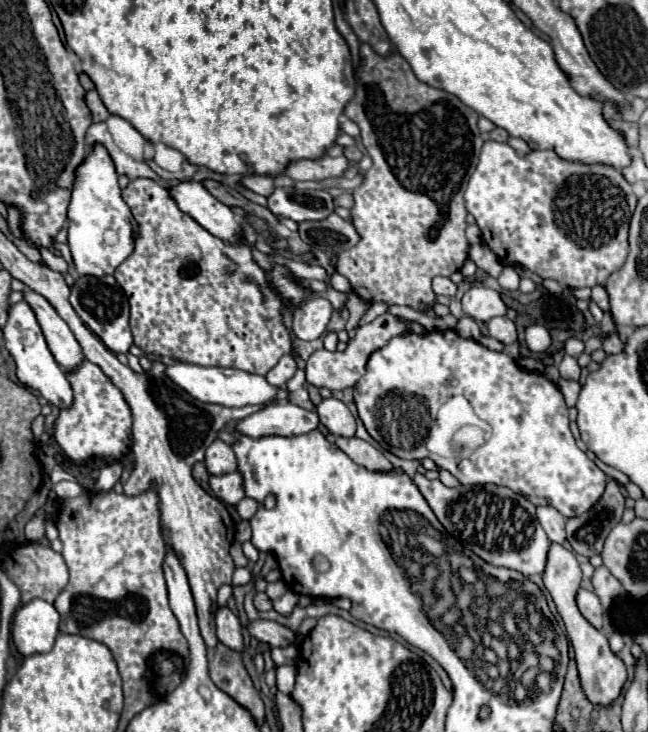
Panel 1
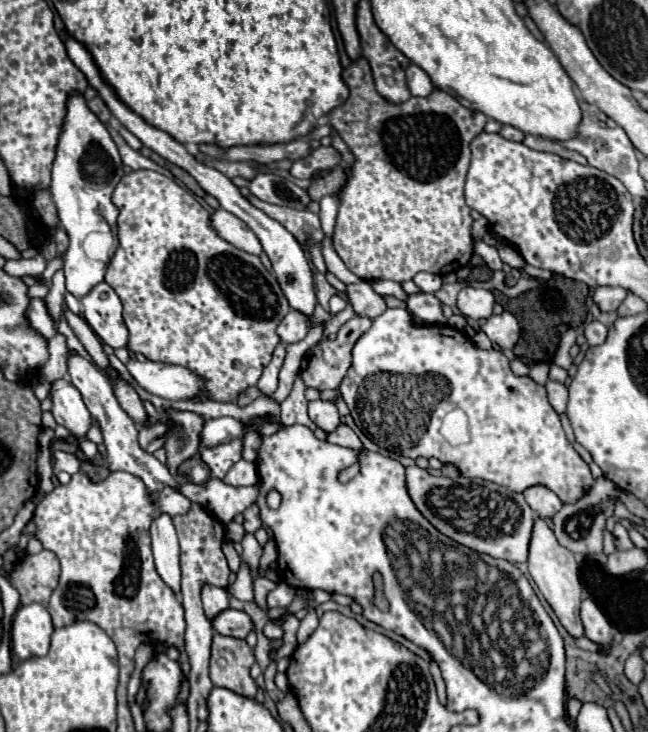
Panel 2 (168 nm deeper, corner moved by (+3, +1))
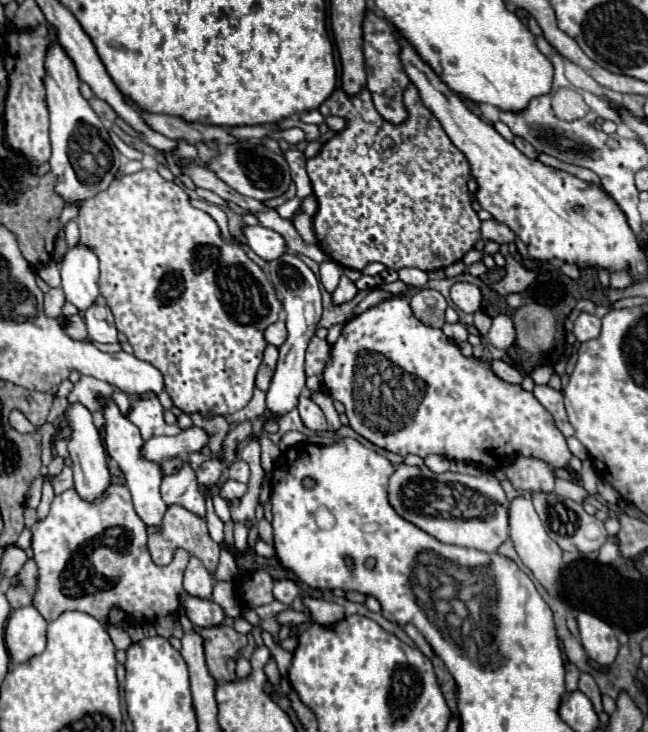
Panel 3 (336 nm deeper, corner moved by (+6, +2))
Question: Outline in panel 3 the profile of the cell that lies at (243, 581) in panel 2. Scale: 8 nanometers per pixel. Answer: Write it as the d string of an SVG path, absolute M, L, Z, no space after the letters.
M241 523L235 525L235 549L239 555L247 551L247 529Z

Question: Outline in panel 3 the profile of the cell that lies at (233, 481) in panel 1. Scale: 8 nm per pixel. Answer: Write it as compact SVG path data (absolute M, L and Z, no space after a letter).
M237 459L231 467L229 467L229 477L241 483L249 481L249 465L243 459Z

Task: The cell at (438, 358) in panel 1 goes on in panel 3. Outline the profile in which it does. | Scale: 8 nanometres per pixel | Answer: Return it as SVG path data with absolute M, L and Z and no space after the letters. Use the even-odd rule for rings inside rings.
M397 297L381 301L345 325L333 347L331 361L325 367L323 387L333 399L339 399L345 405L349 425L355 433L381 449L399 453L401 457L413 453L425 459L427 455L437 453L447 459L477 463L489 471L503 465L503 461L511 455L539 457L551 465L555 477L567 481L575 479L573 469L569 467L573 453L569 451L561 431L555 427L553 417L535 399L535 395L525 391L521 385L499 379L489 361L465 357L441 329L423 325L411 313L407 299ZM421 395L429 395L429 409L423 405Z

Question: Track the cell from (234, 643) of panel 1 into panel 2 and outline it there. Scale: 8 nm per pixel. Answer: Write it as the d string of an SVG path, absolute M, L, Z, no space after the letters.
M204 584L200 596L202 596L202 606L208 618L214 618L214 614L220 614L222 610L228 608L228 592L224 588Z

